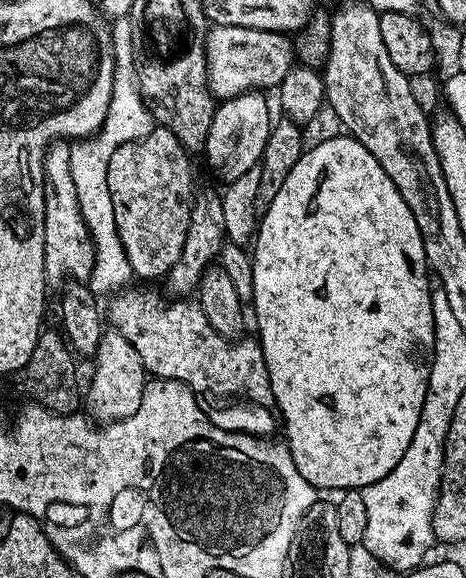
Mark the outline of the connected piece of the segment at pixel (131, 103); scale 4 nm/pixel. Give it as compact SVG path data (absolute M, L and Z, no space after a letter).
M126 29L122 35L116 36L115 54L117 68L111 93L111 105L107 109L105 124L98 129L96 135L74 142L69 148L71 177L75 177L75 193L79 193L79 209L83 213L83 221L93 238L93 252L95 253L95 261L87 280L87 286L98 297L108 296L114 290L112 289L113 279L119 278L120 275L127 277L133 275L117 232L117 226L113 224L111 193L107 189L107 165L111 161L111 153L115 153L115 149L119 149L121 143L130 143L147 137L147 133L151 133L155 126L153 114L141 95L141 83L137 80L137 61L132 30Z

